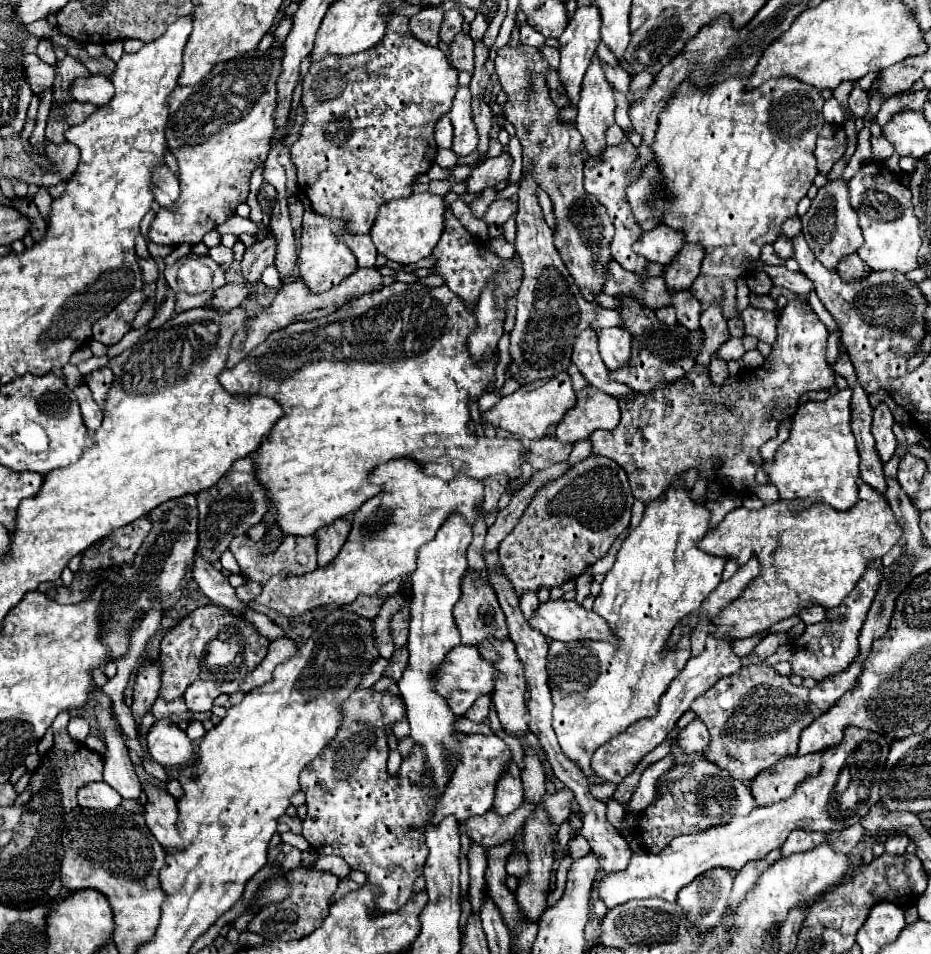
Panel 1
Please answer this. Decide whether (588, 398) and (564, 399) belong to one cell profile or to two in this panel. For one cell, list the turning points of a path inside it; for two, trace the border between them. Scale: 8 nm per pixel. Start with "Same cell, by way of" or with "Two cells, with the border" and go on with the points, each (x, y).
Two cells, with the border (557, 425), (562, 421), (562, 418), (564, 418), (566, 412), (576, 405), (575, 392)

